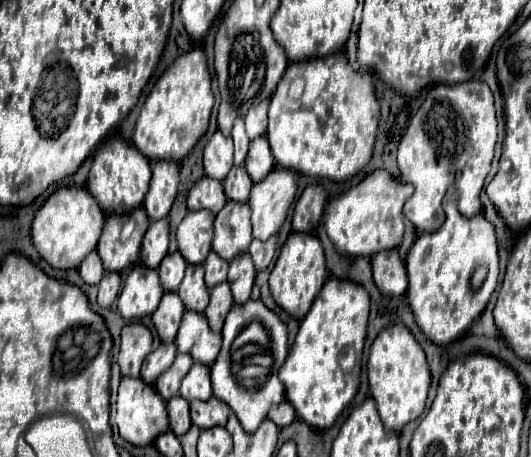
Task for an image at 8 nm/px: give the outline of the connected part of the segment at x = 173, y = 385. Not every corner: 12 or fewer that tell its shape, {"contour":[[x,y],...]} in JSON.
{"contour":[[178,354],[154,388],[164,400],[178,394],[180,382],[190,370],[188,354]]}

